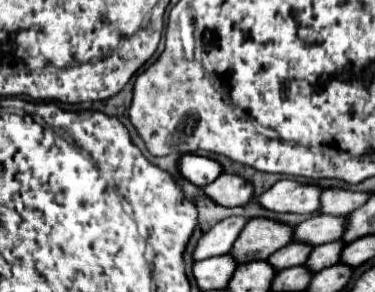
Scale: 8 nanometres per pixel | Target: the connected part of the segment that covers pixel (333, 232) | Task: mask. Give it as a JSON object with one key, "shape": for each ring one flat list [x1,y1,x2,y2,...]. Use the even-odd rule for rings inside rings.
{"shape":[[315,213,303,223,293,227,293,243,307,245,323,245,329,241,337,241,345,231,345,217,329,217]]}

